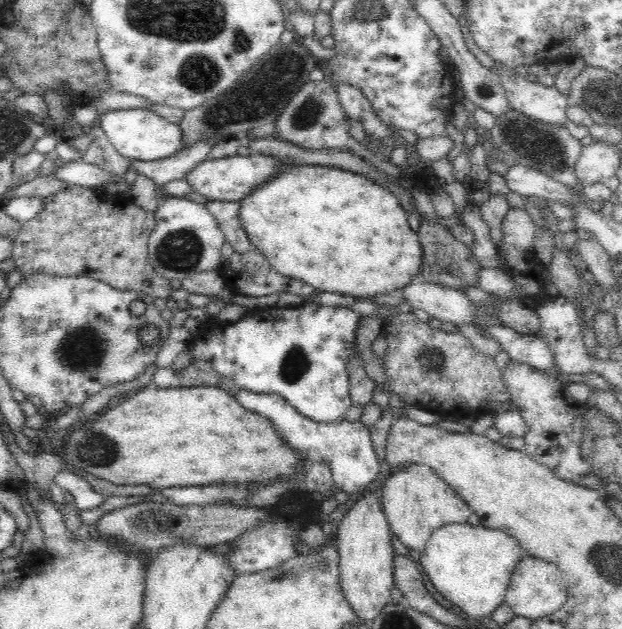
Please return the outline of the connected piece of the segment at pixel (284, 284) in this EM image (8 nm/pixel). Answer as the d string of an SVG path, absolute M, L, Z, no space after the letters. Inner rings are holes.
M252 249L243 254L234 252L230 259L221 261L216 270L222 276L231 292L243 294L244 296L262 297L263 295L272 295L272 293L278 291L290 291L294 295L300 295L300 297L305 299L304 301L309 301L316 295L316 290L312 286L279 274L258 249Z

